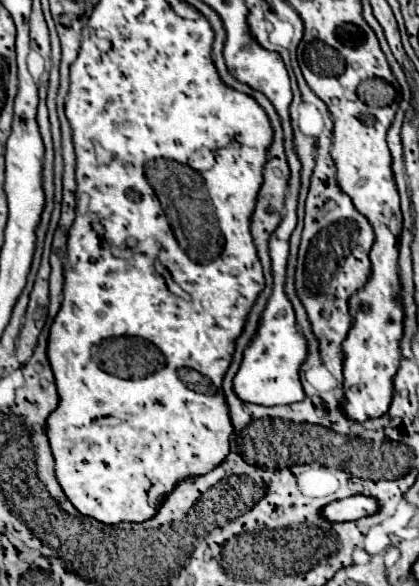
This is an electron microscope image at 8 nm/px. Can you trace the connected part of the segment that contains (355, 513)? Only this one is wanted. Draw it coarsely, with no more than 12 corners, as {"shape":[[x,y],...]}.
{"shape":[[349,496],[323,506],[327,522],[349,522],[379,510],[369,496]]}

